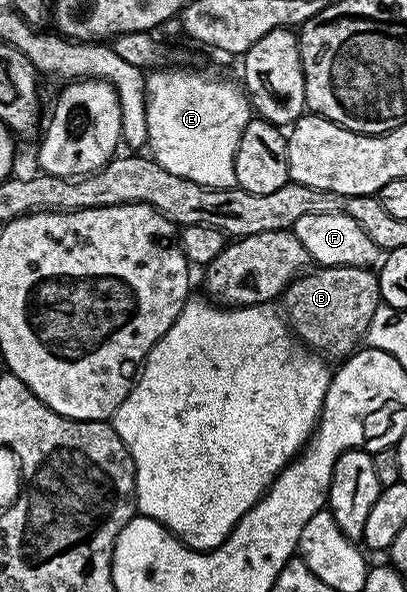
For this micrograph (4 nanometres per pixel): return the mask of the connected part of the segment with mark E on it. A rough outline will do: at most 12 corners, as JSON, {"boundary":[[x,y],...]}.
{"boundary":[[216,74],[144,79],[150,157],[231,190],[254,117]]}

